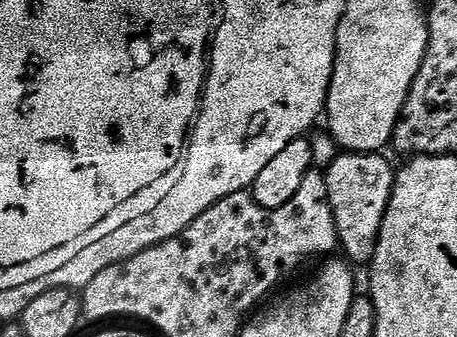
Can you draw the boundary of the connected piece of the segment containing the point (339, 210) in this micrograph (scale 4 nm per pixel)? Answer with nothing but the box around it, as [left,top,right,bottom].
[325,152,396,266]

